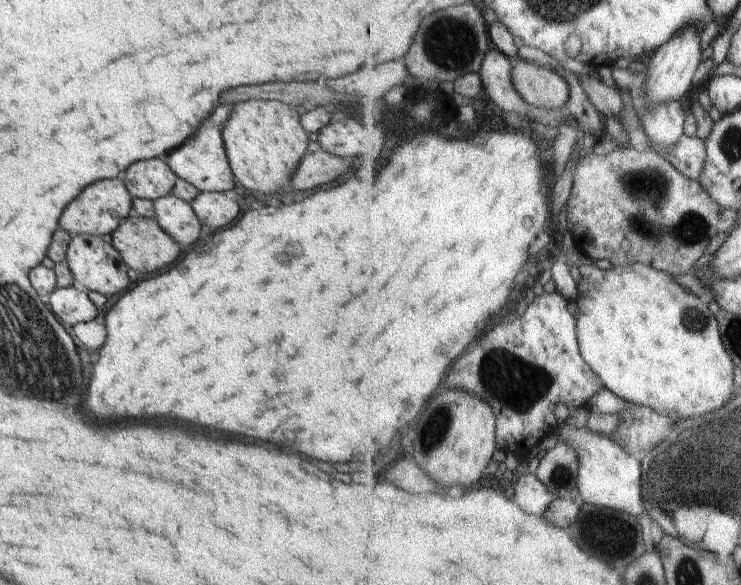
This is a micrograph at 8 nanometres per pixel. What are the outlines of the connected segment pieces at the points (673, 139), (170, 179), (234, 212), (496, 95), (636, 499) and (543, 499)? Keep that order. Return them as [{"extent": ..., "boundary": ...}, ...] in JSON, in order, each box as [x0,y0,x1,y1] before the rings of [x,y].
[{"extent":[614,68,690,152],"boundary":[[[614,68],[614,78],[620,88],[629,88],[631,96],[638,110],[643,127],[646,129],[647,135],[653,141],[658,152],[672,150],[682,136],[687,133],[686,125],[690,114],[688,101],[683,99],[670,99],[669,101],[652,102],[650,94],[646,90],[648,84],[647,72],[634,72],[634,70],[622,68]]]},{"extent":[122,157,177,202],"boundary":[[[155,157],[132,164],[122,175],[122,180],[133,200],[138,198],[154,202],[171,195],[177,177],[163,158]]]},{"extent":[193,192,240,231],"boundary":[[[199,192],[193,205],[200,223],[210,226],[213,231],[232,224],[240,216],[238,202],[222,192]]]},{"extent":[481,47,530,117],"boundary":[[[496,47],[489,52],[481,74],[484,76],[485,90],[490,92],[490,96],[506,110],[514,110],[514,114],[520,110],[522,117],[524,110],[529,110],[530,104],[516,88],[514,74],[517,64],[517,60]]]},{"extent":[558,424,647,515],"boundary":[[[576,424],[565,425],[558,432],[559,442],[574,446],[580,454],[579,491],[583,500],[606,508],[624,510],[632,515],[647,512],[644,506],[644,492],[642,492],[642,474],[644,474],[644,460],[642,456],[632,456],[622,444],[618,444],[612,436],[580,428]]]},{"extent":[514,474,557,516],"boundary":[[[524,474],[517,478],[514,485],[518,506],[530,514],[543,516],[557,499],[556,494],[548,487],[538,474]]]}]

